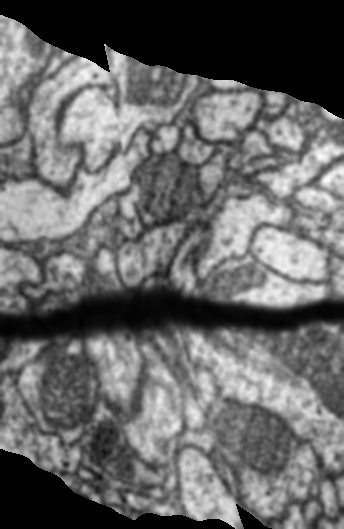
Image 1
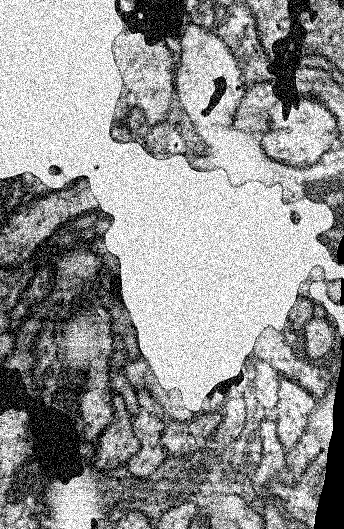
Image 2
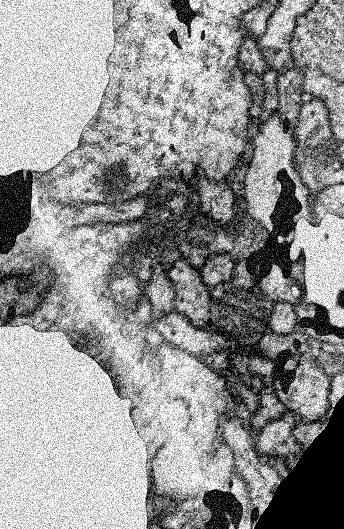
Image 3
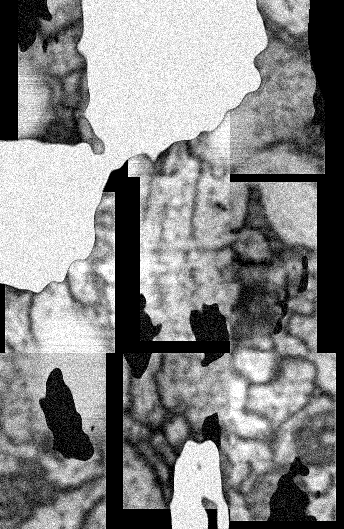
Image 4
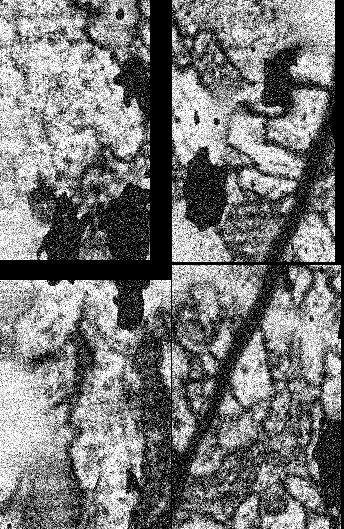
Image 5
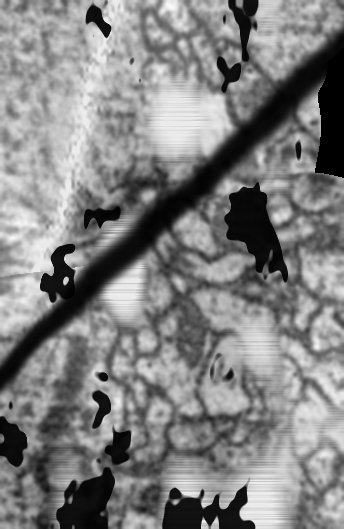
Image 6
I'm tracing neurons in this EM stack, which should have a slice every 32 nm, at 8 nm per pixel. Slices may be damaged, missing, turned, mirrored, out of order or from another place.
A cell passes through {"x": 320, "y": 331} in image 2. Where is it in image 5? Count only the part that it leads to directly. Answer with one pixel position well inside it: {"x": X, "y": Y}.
{"x": 322, "y": 304}

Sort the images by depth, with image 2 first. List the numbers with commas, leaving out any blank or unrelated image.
2, 1, 5, 4, 3, 6

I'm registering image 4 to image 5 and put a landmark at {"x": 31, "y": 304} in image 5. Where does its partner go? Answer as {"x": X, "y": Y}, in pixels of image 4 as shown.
{"x": 34, "y": 516}

